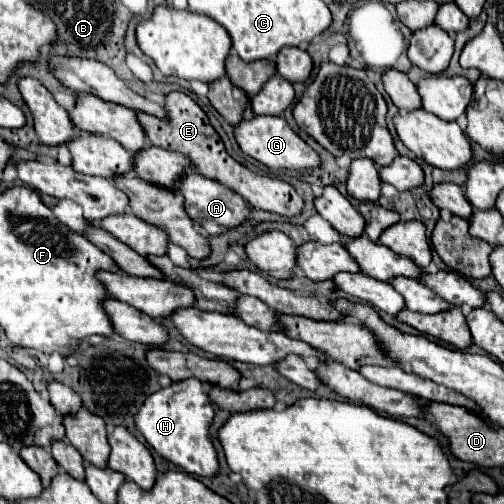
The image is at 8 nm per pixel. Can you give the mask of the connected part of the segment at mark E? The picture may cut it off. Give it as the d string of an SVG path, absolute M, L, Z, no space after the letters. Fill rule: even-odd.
M171 92L165 98L165 110L169 112L169 120L157 120L155 116L143 116L141 112L137 112L139 118L141 118L141 126L145 128L147 138L153 146L173 150L173 152L181 152L181 154L189 156L199 174L213 178L213 180L225 184L227 188L235 190L253 208L261 208L261 210L267 210L267 212L273 212L273 214L281 214L285 218L293 218L293 216L301 214L303 198L295 192L295 188L285 180L259 176L259 174L251 172L249 168L245 168L243 164L239 164L237 160L233 160L225 152L225 146L223 146L219 134L215 132L215 128L209 124L205 112L187 94Z

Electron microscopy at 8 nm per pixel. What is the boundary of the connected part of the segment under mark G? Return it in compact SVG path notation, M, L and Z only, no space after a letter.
M255 116L251 120L241 120L235 126L235 140L239 148L265 164L267 168L283 168L283 170L307 170L307 168L317 168L319 166L319 156L313 148L309 148L285 122L281 116Z

